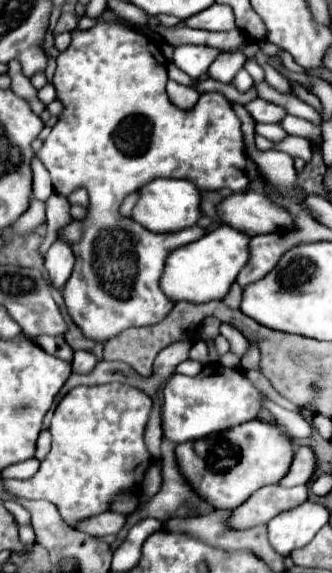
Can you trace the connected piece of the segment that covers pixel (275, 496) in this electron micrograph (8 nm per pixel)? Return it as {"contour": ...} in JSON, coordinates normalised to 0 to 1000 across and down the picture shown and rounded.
{"contour":[[[840,845],[780,852],[732,883],[702,890],[702,904],[690,918],[708,925],[762,921],[780,914],[804,914],[840,894],[877,890],[925,873],[925,848],[852,852]]]}

